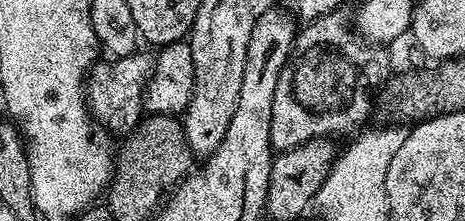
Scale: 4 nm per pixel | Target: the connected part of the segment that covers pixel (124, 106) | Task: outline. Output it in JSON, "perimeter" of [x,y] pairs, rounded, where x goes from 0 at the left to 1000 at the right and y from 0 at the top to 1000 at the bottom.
{"perimeter":[[[292,235],[273,262],[215,271],[196,303],[183,376],[187,489],[206,557],[232,570],[241,611],[271,615],[299,566],[312,516],[312,376],[333,312],[327,249]]]}

